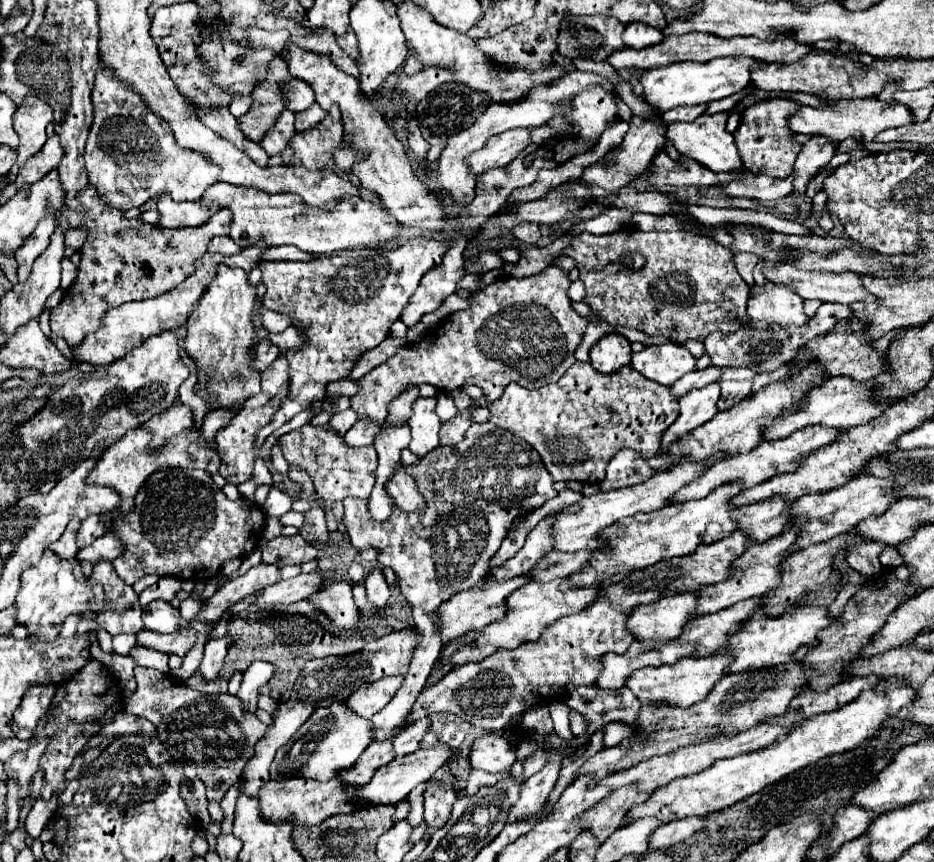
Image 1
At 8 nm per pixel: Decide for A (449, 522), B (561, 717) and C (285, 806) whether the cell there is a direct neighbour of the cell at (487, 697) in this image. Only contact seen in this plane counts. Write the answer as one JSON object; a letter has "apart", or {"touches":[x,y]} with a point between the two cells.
{"A":{"touches":[413,705]},"B":{"touches":[555,699]},"C":"apart"}

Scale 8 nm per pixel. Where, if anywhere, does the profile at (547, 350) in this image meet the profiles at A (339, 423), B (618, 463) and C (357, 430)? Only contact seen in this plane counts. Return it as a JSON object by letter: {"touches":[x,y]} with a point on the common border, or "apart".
{"A":{"touches":[355,412]},"B":"apart","C":{"touches":[370,419]}}

